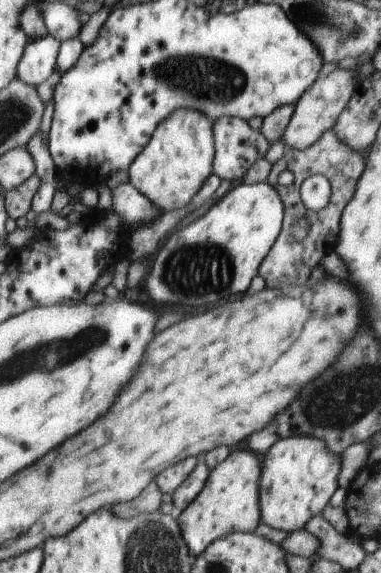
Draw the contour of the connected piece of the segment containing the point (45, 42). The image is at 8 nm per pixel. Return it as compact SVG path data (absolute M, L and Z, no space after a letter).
M50 34L42 39L28 38L16 78L31 86L44 83L54 73L60 46L61 41Z

